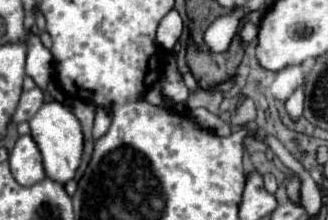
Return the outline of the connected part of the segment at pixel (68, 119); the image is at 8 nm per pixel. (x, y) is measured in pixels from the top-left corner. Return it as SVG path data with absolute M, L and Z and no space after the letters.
M57 101L45 103L29 121L29 125L31 125L31 137L35 139L43 155L43 167L45 167L47 177L57 183L65 183L73 179L81 163L81 155L83 155L83 133L81 133L79 119L71 113L71 109Z

